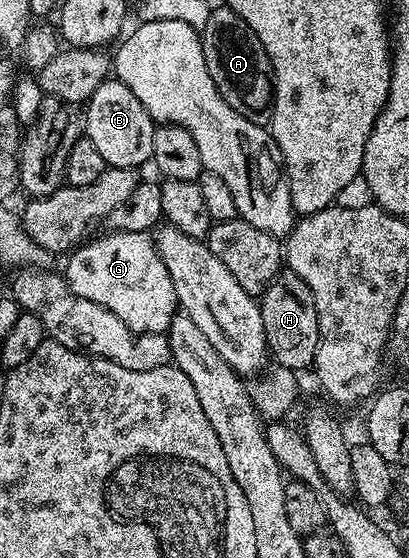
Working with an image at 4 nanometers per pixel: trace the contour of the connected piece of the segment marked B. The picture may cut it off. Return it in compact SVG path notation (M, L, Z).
M115 79L102 82L98 91L94 91L94 95L86 103L84 111L83 132L90 139L90 143L94 143L98 155L102 155L105 166L113 169L139 170L140 165L147 166L151 162L157 122L152 120L146 107L138 103L134 91L130 91L126 83Z

